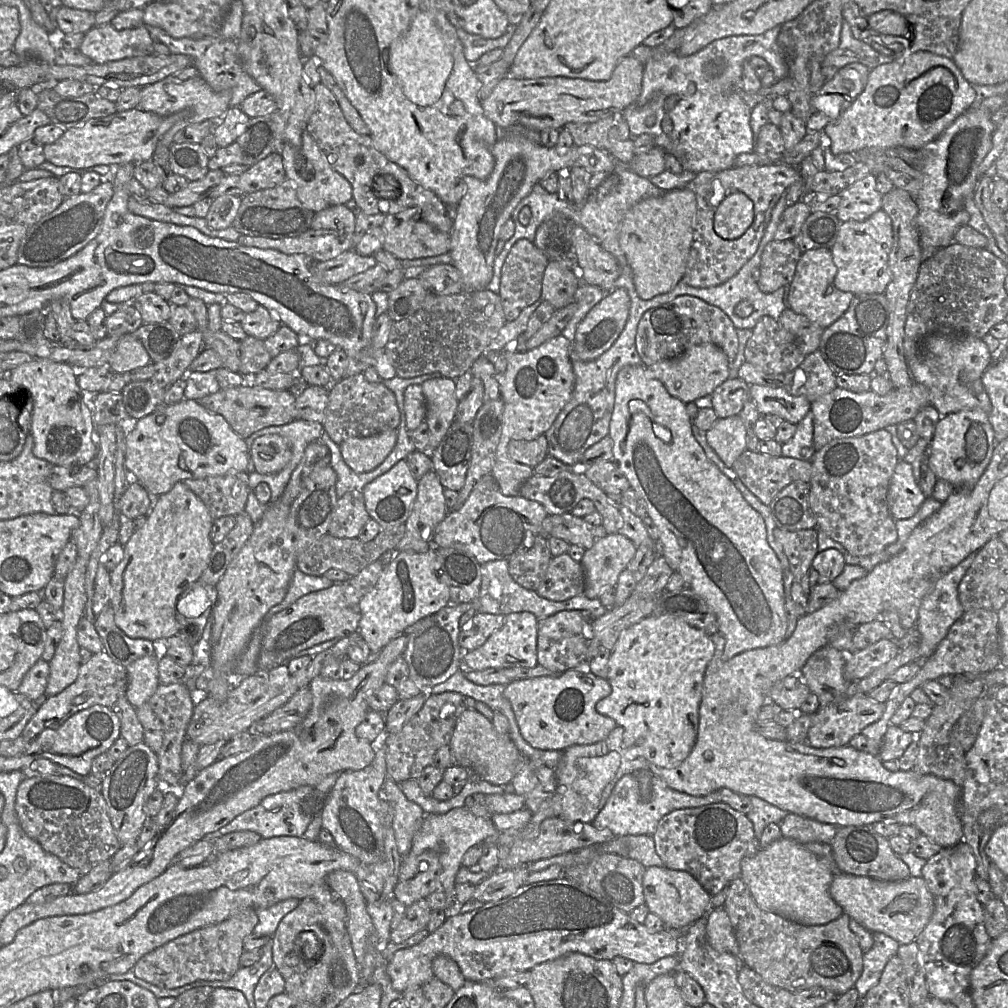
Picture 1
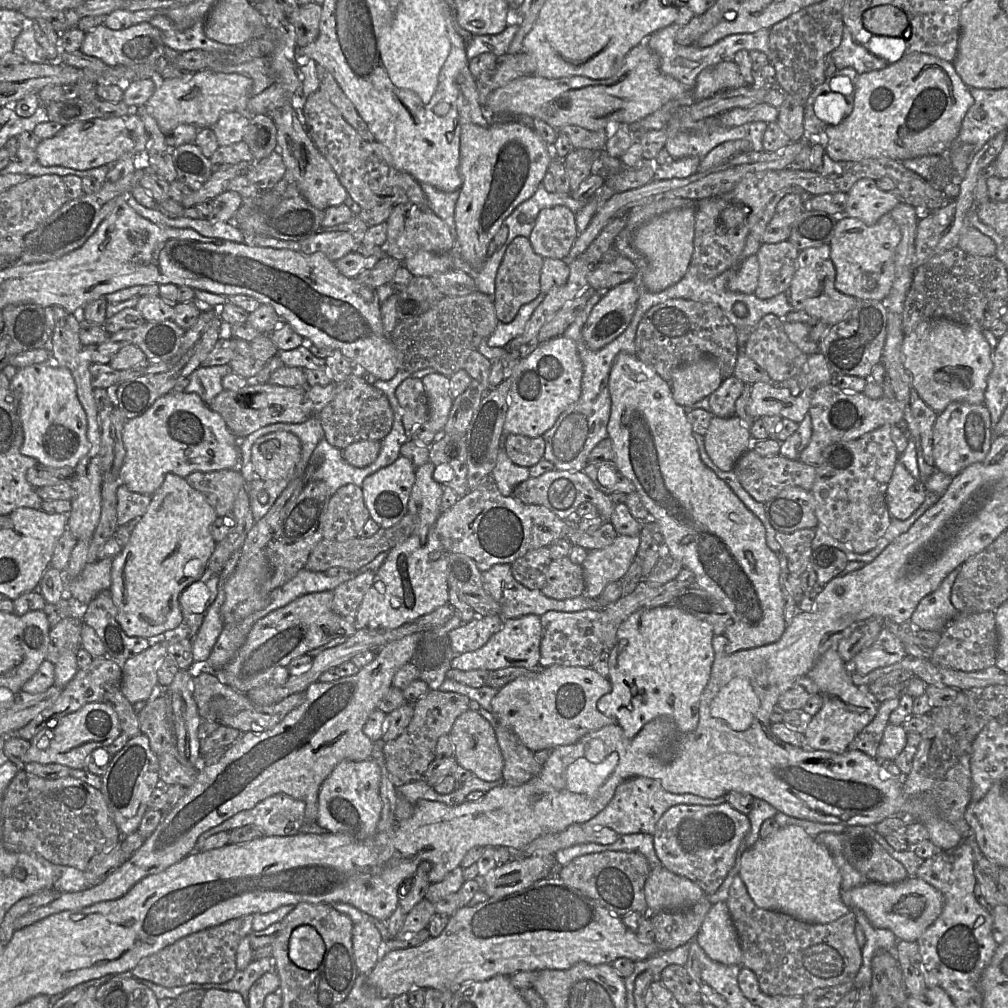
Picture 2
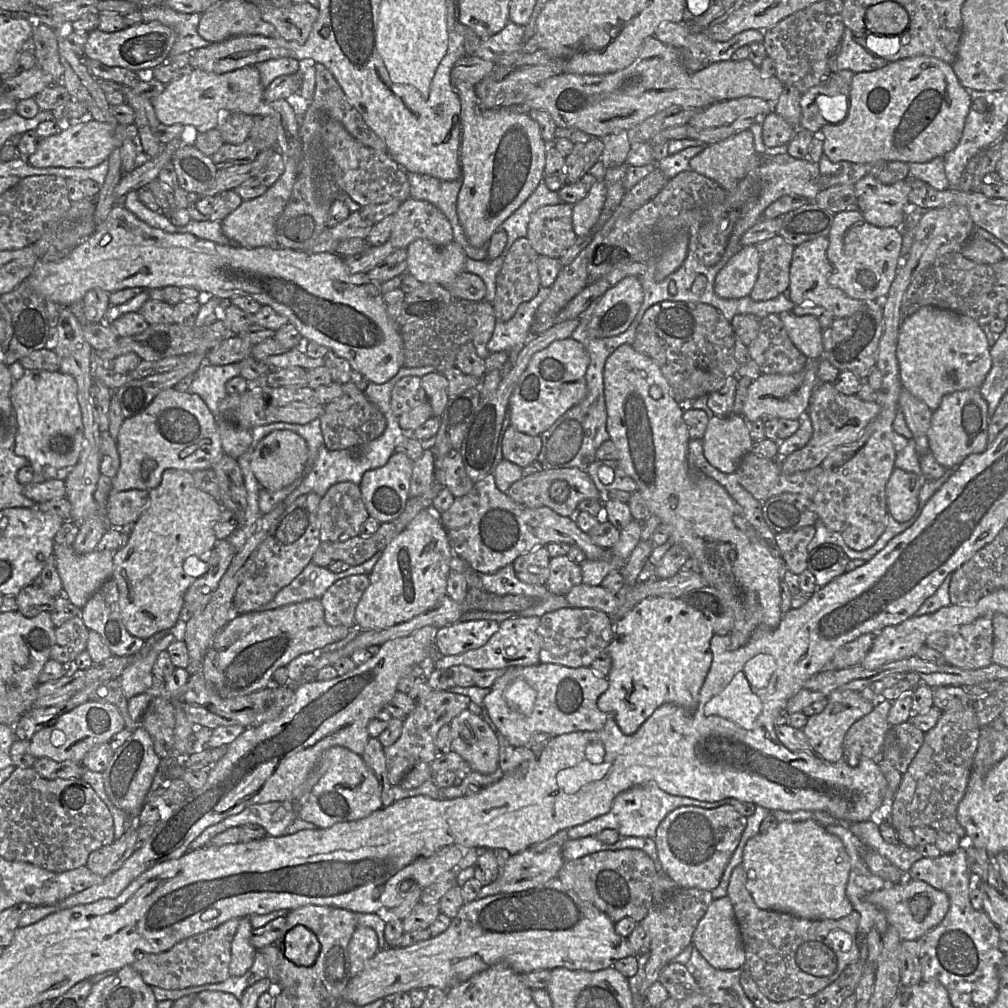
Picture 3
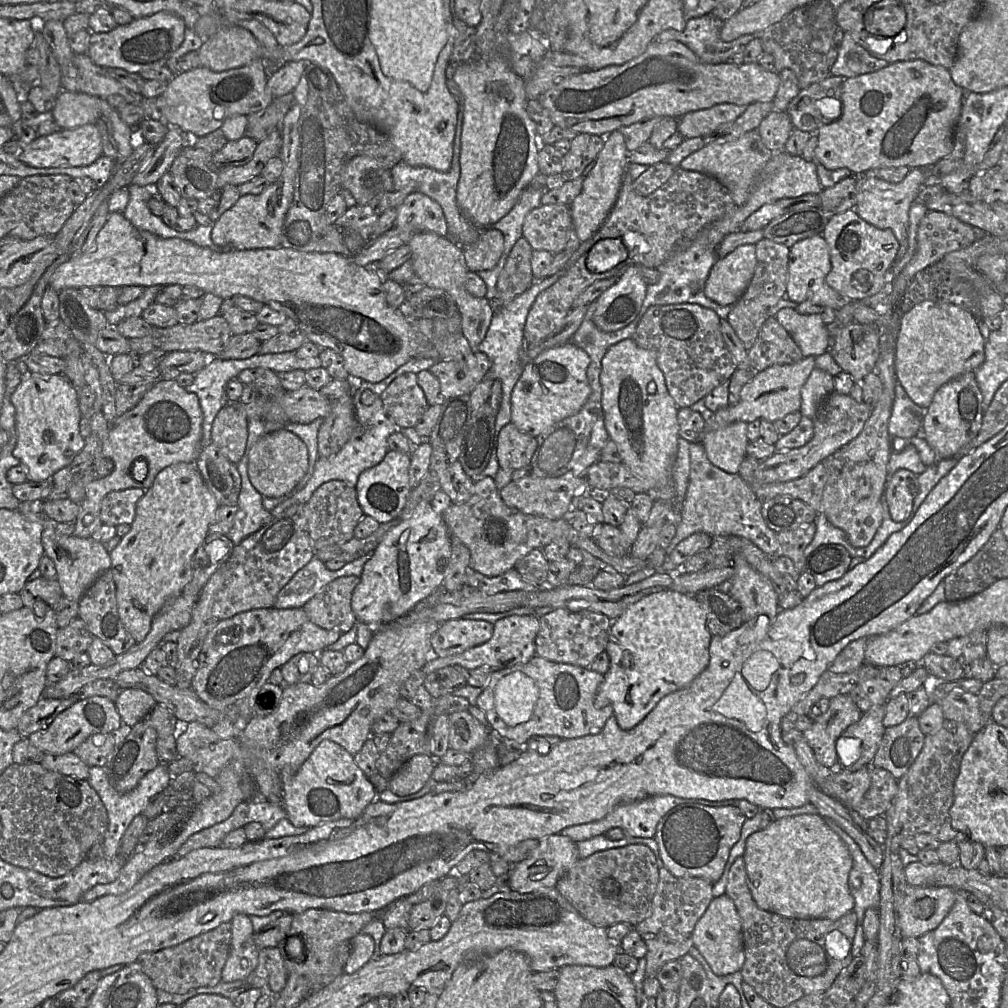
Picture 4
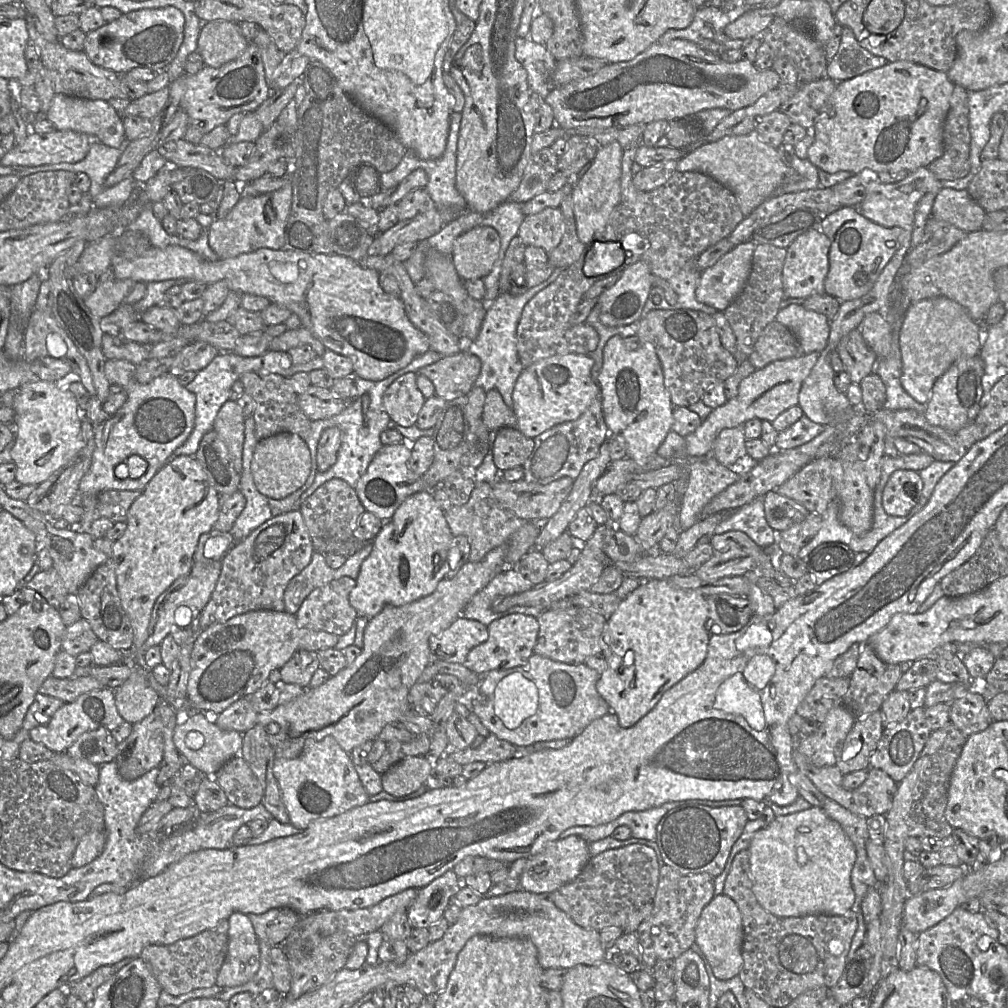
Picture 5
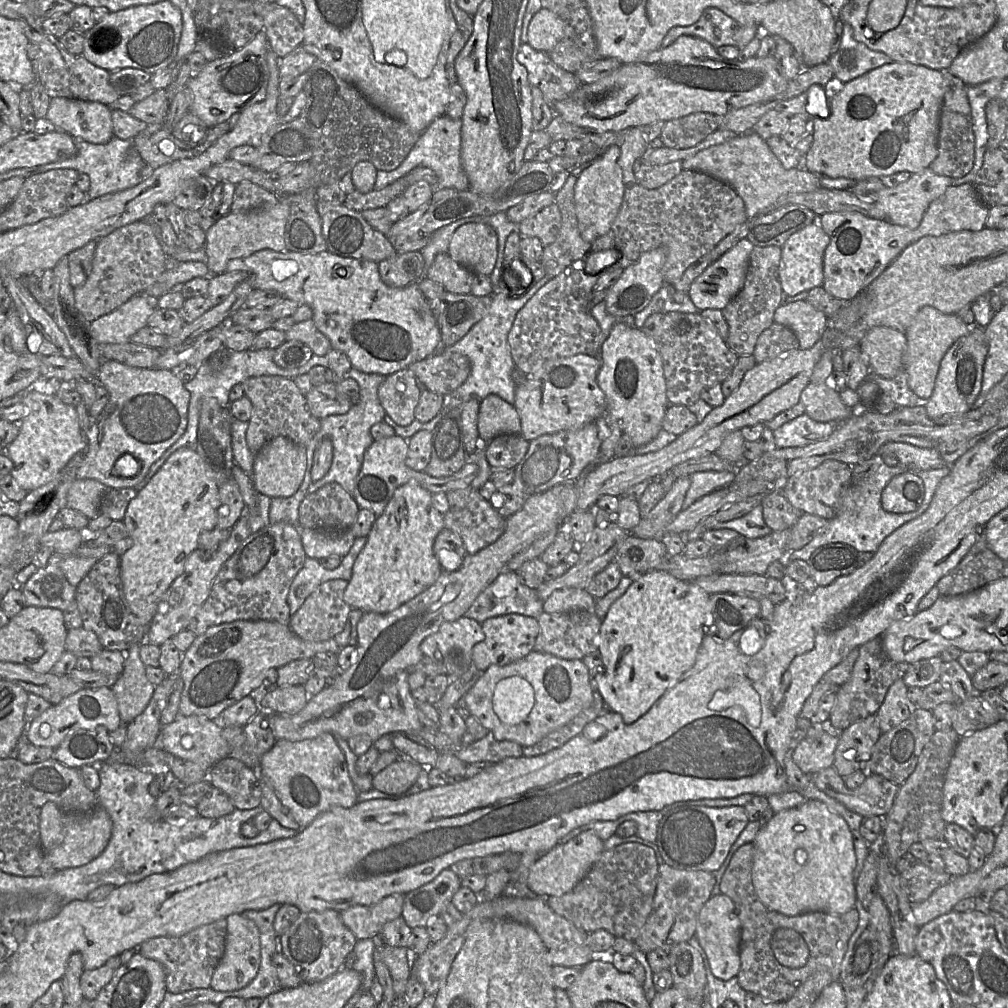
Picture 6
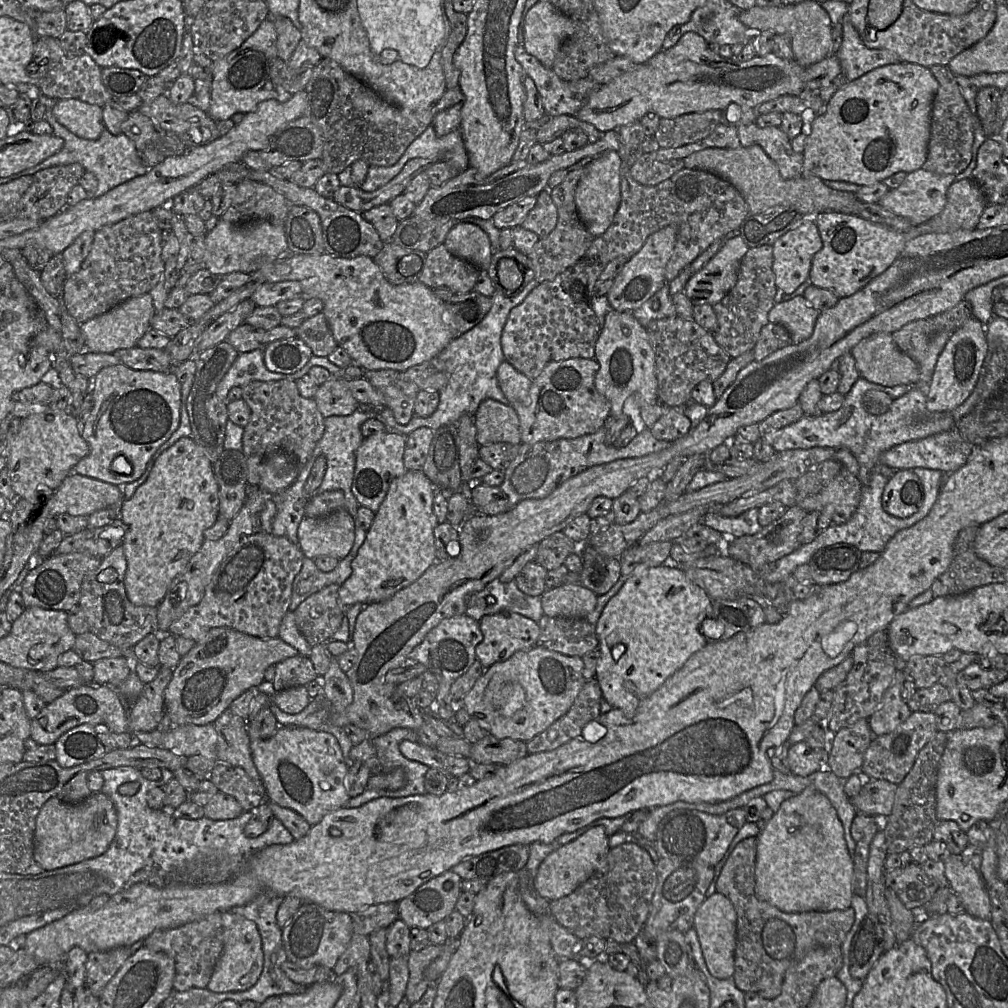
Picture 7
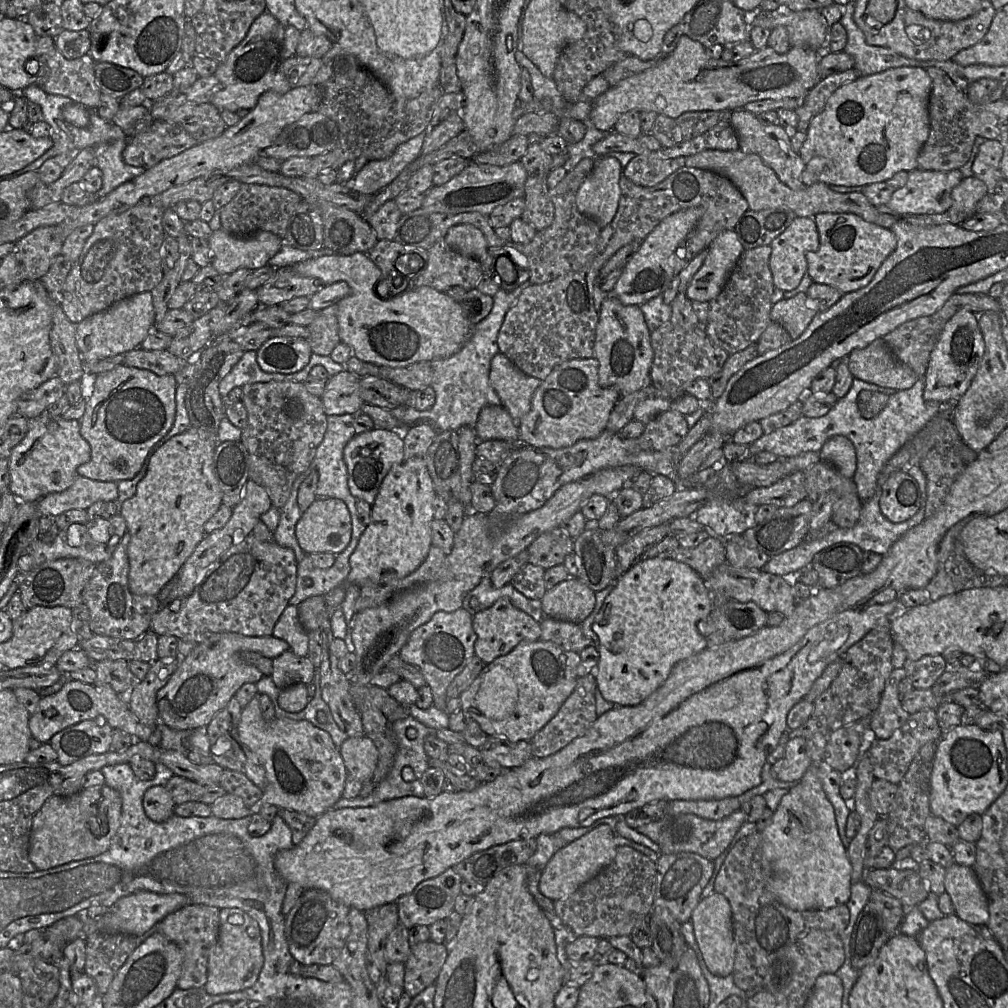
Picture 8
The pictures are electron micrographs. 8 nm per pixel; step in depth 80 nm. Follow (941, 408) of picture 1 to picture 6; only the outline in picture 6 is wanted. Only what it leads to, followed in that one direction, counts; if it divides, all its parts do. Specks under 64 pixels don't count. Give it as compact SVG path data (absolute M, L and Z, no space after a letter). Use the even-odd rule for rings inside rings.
M924 306L905 329L906 349L903 369L909 388L923 402L932 395L943 356L955 341L969 334L971 328L972 326L964 323L956 314L944 314L931 306Z

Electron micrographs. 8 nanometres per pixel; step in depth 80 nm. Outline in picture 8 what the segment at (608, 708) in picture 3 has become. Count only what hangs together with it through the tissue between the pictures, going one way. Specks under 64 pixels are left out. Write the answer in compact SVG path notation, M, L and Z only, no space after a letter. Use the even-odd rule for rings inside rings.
M655 557L655 558L647 558L647 559L639 559L637 562L635 562L617 581L616 586L614 587L614 589L609 593L609 595L605 598L604 603L599 611L599 613L597 614L595 621L592 625L592 629L595 632L595 634L598 636L599 639L599 662L598 665L596 666L596 671L593 673L593 675L596 677L596 682L597 682L597 688L600 691L602 697L607 700L608 702L613 703L615 706L636 706L639 703L641 703L642 701L644 701L648 696L650 696L654 691L656 691L663 683L664 681L668 678L668 676L670 675L671 670L673 669L673 667L680 661L685 660L689 657L691 657L694 654L697 654L701 651L703 651L704 649L707 648L707 636L703 635L701 633L701 629L703 629L704 631L706 631L706 629L708 630L708 628L706 628L706 624L704 623L704 621L707 620L709 614L711 613L711 611L713 610L713 596L711 595L711 592L709 591L709 589L707 588L706 584L705 584L705 580L691 567L689 567L688 565L682 563L682 562L678 562L673 558L661 558L661 557Z

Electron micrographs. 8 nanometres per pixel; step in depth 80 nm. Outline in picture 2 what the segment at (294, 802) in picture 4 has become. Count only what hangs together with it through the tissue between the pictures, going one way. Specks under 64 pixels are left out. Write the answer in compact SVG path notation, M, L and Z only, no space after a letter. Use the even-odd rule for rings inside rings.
M372 759L343 760L338 763L319 790L316 823L328 832L345 833L358 840L373 836L377 831L382 812L380 779L381 768Z

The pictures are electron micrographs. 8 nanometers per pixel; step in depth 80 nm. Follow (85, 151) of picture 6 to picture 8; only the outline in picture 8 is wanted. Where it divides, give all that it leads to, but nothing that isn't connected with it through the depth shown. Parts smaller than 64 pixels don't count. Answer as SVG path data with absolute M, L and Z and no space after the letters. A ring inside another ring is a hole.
M32 84L19 93L21 93L27 101L36 103L41 107L42 119L49 125L49 137L53 141L53 145L49 150L21 169L22 174L32 170L37 171L41 165L51 157L65 154L72 150L82 150L87 147L95 149L95 166L102 172L102 187L95 194L98 198L108 195L119 185L144 173L145 169L143 167L134 167L124 162L122 153L130 138L127 138L122 129L116 124L107 122L99 117L95 111L90 111L89 124L84 128L79 128L64 121L62 117L63 107L75 103L75 101L69 97L48 94L37 84Z

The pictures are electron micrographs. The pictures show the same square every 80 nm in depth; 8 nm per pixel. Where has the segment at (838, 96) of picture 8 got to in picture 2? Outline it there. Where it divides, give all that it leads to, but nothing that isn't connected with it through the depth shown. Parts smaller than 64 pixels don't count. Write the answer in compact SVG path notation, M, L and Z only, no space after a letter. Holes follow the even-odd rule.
M910 53L883 69L859 74L848 102L844 119L824 130L826 154L834 161L880 157L904 161L950 151L974 98L953 63L926 53Z

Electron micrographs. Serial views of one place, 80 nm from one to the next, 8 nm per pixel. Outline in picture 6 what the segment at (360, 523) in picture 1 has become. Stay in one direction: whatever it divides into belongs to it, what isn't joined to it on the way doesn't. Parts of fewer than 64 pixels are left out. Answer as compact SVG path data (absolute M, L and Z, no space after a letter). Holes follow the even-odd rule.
M333 482L306 495L299 507L299 522L303 528L344 531L353 526L360 509L355 498Z

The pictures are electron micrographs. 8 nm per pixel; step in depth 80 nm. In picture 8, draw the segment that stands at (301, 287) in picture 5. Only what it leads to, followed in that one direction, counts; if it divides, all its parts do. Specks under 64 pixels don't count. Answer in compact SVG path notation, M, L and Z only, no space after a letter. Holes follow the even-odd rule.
M366 253L351 255L319 256L292 265L293 270L301 276L317 278L330 285L336 282L346 282L351 292L337 302L337 319L340 341L352 350L352 356L363 362L377 366L393 368L405 367L419 362L445 359L457 353L467 342L472 333L472 326L466 318L458 301L445 292L437 291L428 286L412 287L389 299L378 296L377 287L383 280L382 272L369 259Z

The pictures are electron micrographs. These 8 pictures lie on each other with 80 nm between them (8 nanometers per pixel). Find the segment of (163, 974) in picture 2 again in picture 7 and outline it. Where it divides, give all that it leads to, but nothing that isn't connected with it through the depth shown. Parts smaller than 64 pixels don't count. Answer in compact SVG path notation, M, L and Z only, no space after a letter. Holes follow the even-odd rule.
M222 912L209 914L202 919L173 929L157 929L144 939L147 948L162 952L175 962L176 974L173 989L187 991L190 988L206 988L214 968L223 952Z

